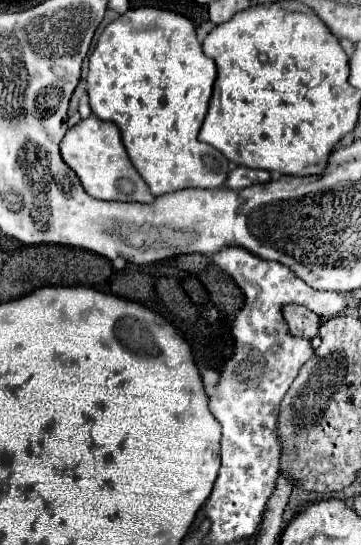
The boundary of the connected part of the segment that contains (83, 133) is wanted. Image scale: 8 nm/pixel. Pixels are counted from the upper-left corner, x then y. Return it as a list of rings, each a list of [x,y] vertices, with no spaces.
[[[97,116],[81,120],[77,126],[69,128],[61,140],[63,160],[77,172],[83,188],[99,200],[117,200],[117,202],[153,202],[155,196],[147,190],[149,186],[133,168],[127,150],[121,142],[119,128],[113,122],[103,122]]]

